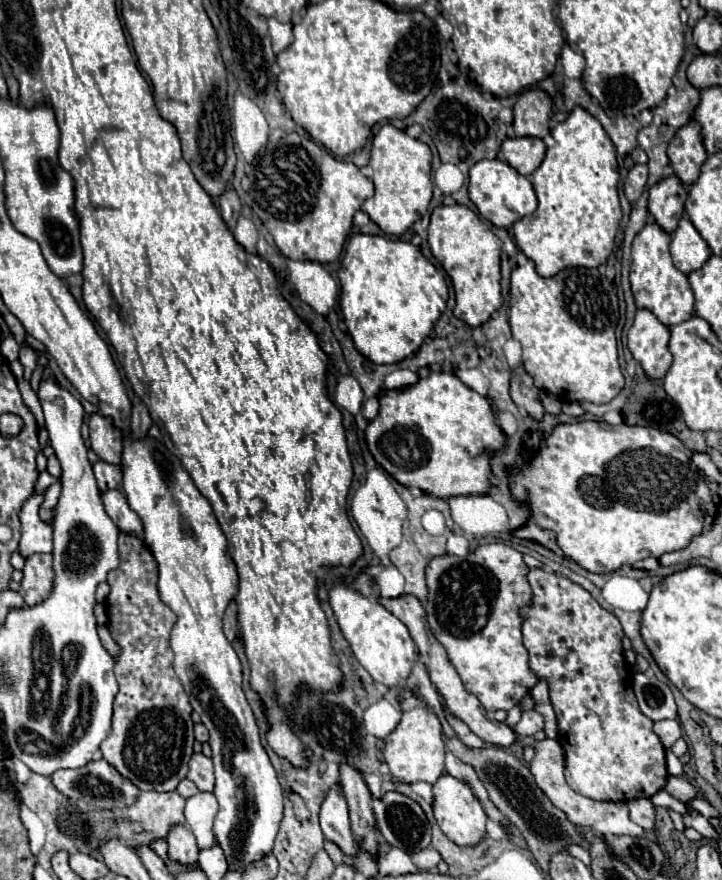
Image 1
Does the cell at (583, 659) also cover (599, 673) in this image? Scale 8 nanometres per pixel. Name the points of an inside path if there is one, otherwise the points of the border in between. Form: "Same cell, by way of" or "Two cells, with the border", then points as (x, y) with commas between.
Same cell, by way of (598, 668)

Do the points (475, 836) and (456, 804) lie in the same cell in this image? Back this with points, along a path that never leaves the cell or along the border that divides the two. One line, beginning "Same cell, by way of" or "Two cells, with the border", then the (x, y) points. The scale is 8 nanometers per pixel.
Same cell, by way of (456, 818)

